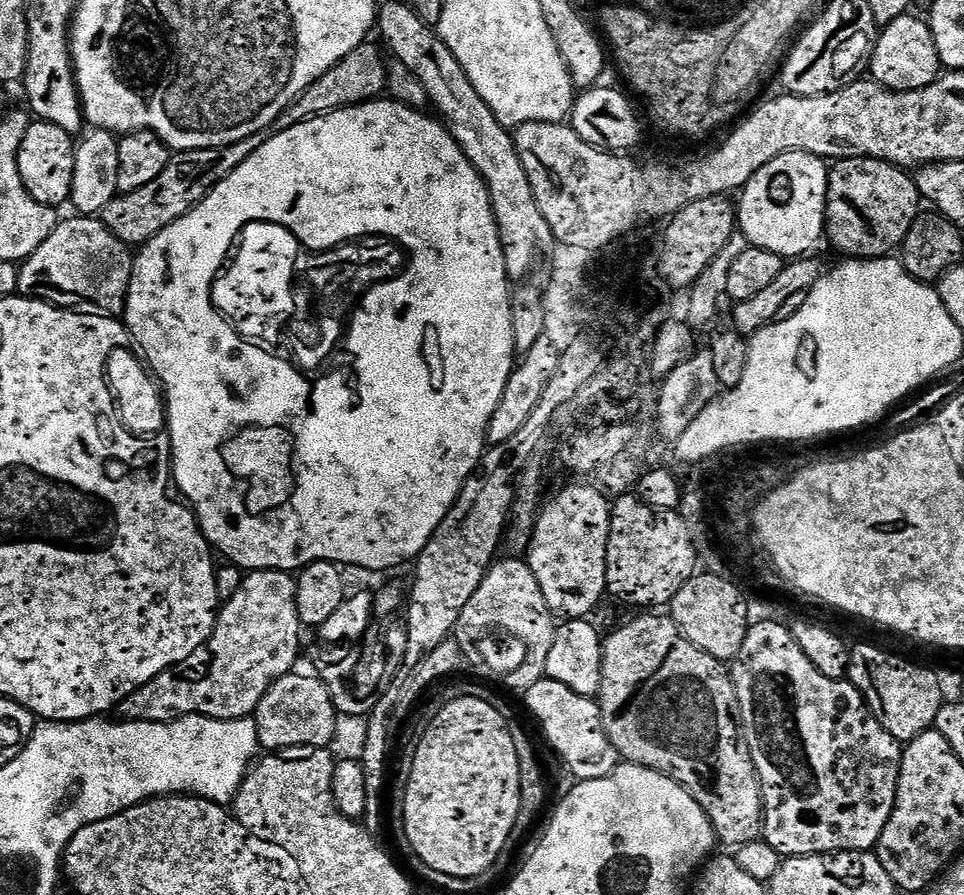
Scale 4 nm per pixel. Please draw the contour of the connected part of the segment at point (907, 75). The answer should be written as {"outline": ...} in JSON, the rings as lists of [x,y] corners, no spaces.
{"outline":[[[913,14],[893,16],[879,32],[881,38],[874,46],[870,76],[881,88],[892,92],[913,92],[930,86],[941,75],[942,65],[938,46],[932,37],[932,29]]]}

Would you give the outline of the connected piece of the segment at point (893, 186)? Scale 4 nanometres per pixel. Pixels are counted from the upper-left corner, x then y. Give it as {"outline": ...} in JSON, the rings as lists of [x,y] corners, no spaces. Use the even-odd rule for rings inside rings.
{"outline":[[[884,160],[835,161],[828,174],[827,239],[848,258],[884,258],[891,248],[899,249],[922,208],[917,181],[908,176],[905,169]]]}

